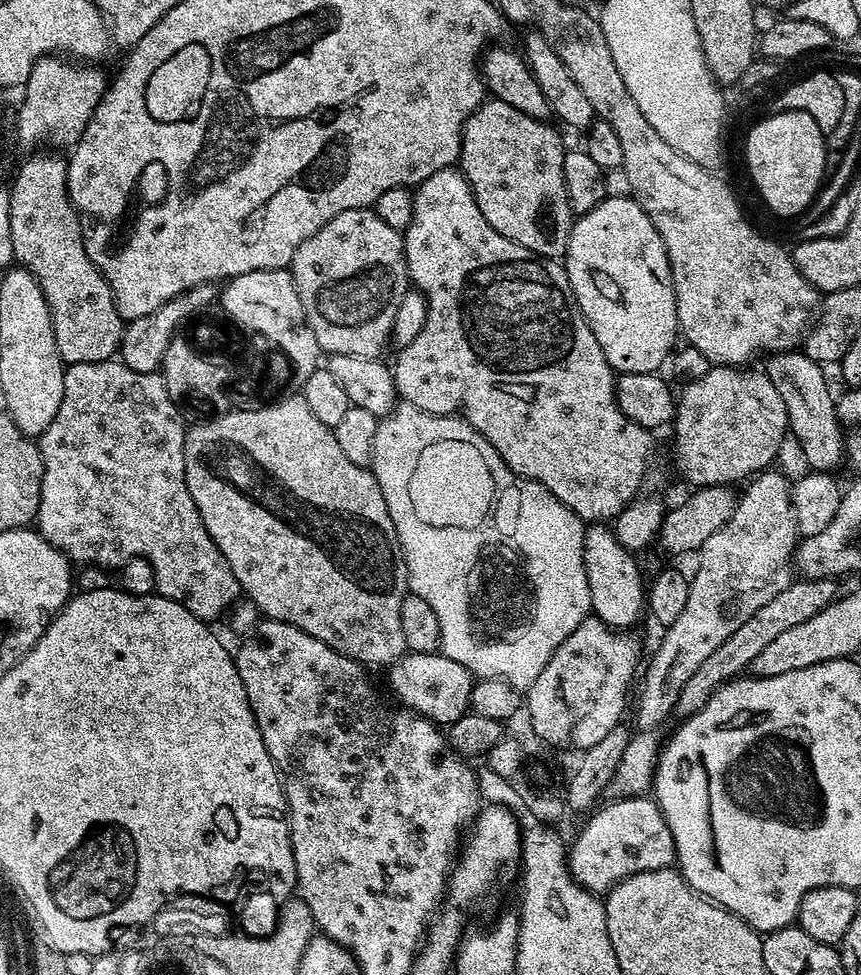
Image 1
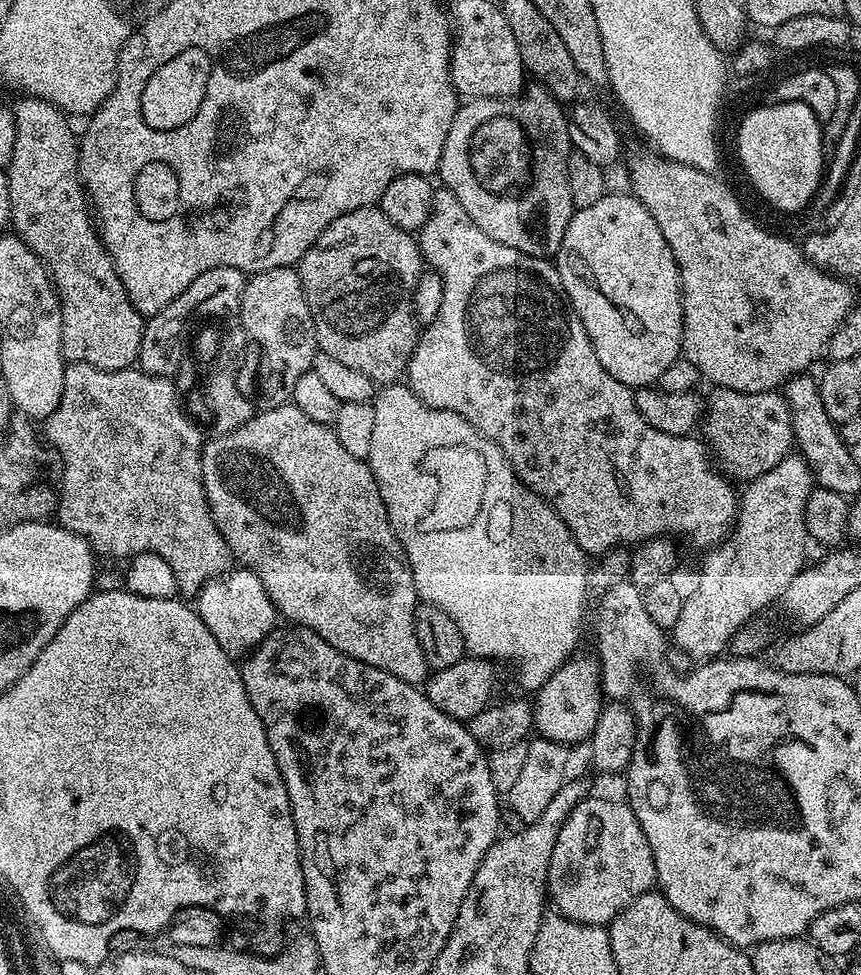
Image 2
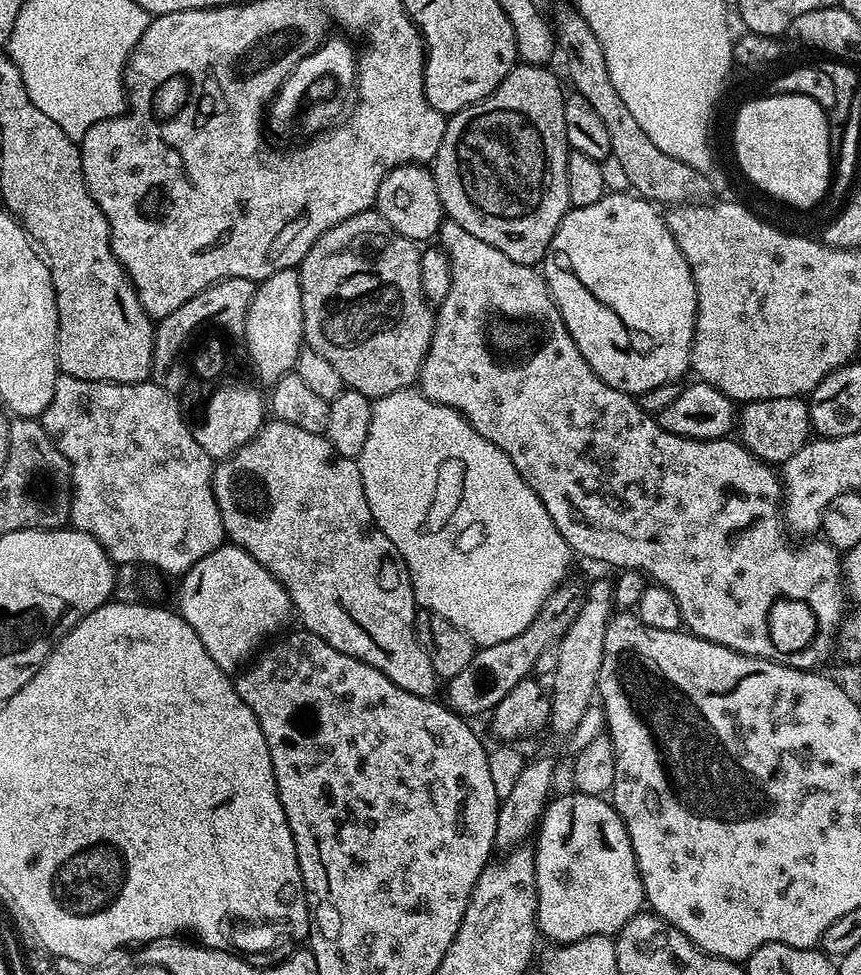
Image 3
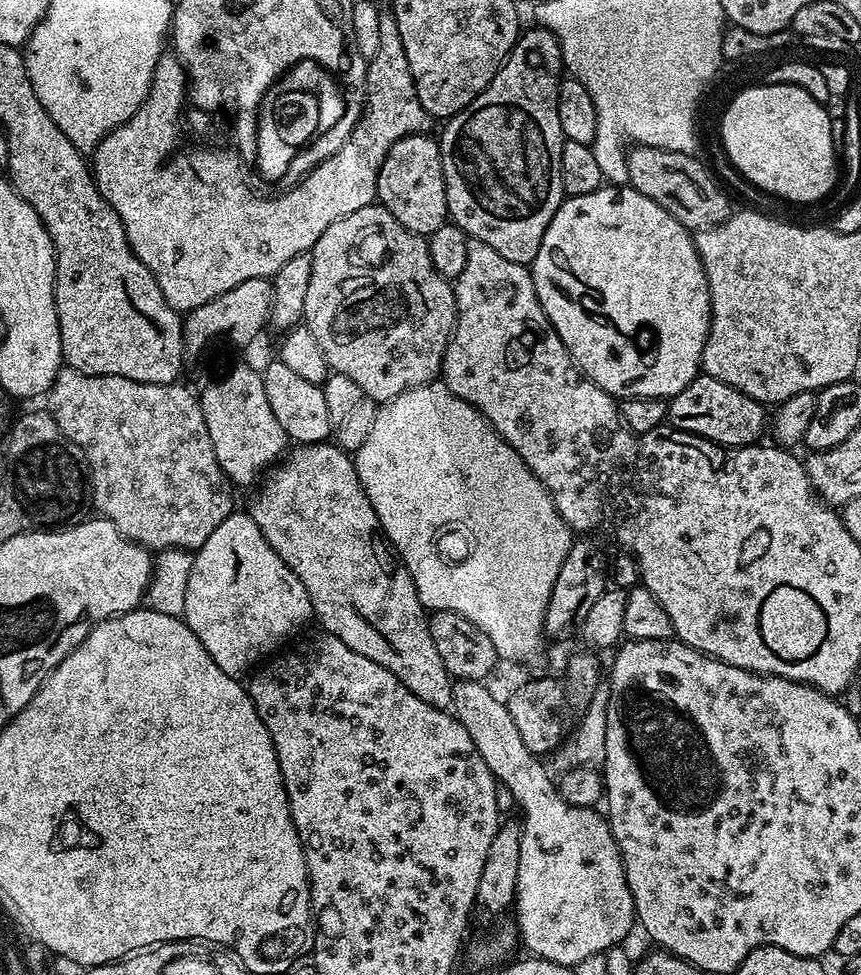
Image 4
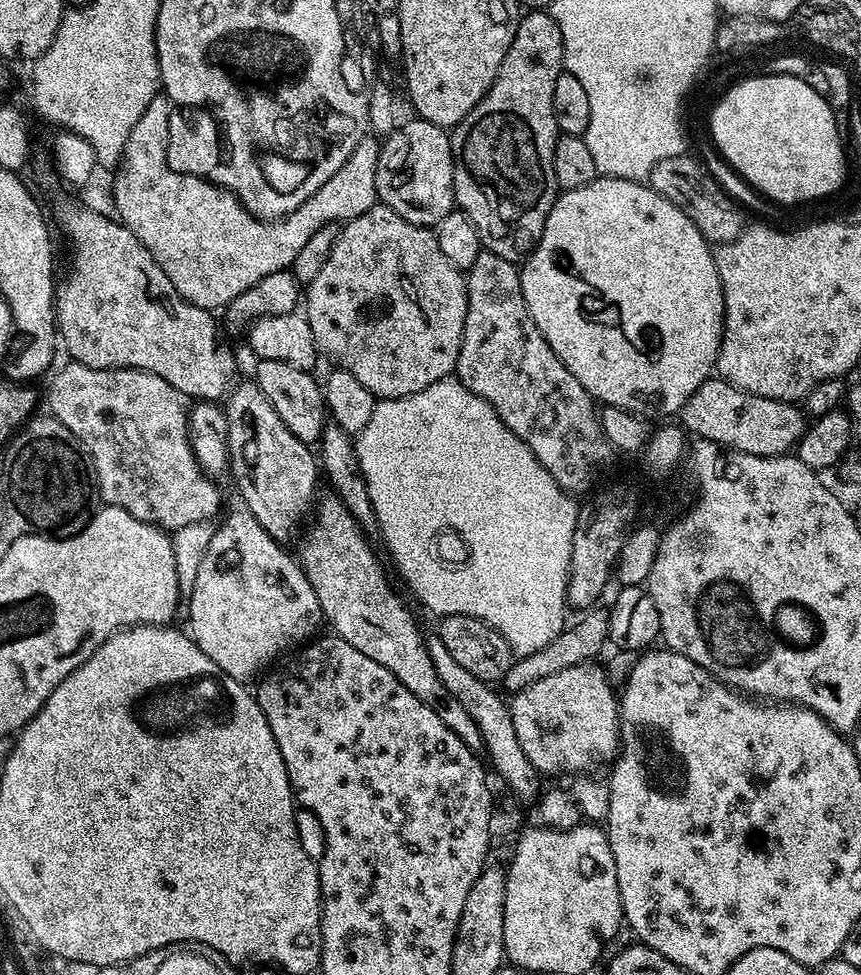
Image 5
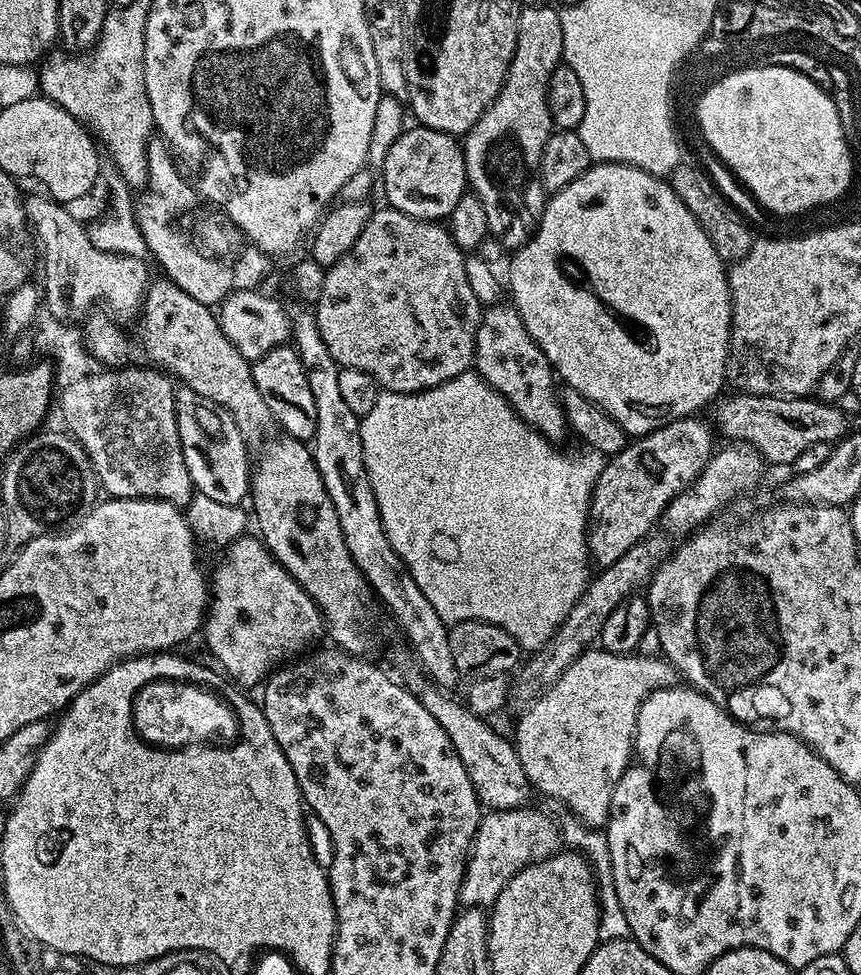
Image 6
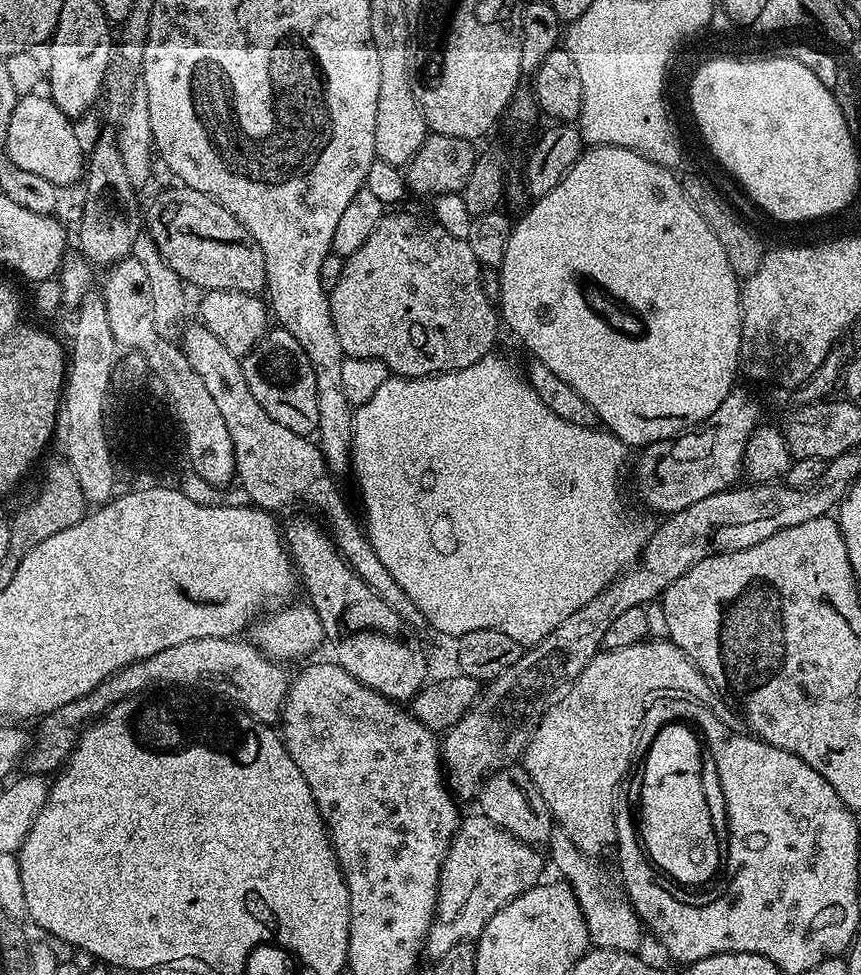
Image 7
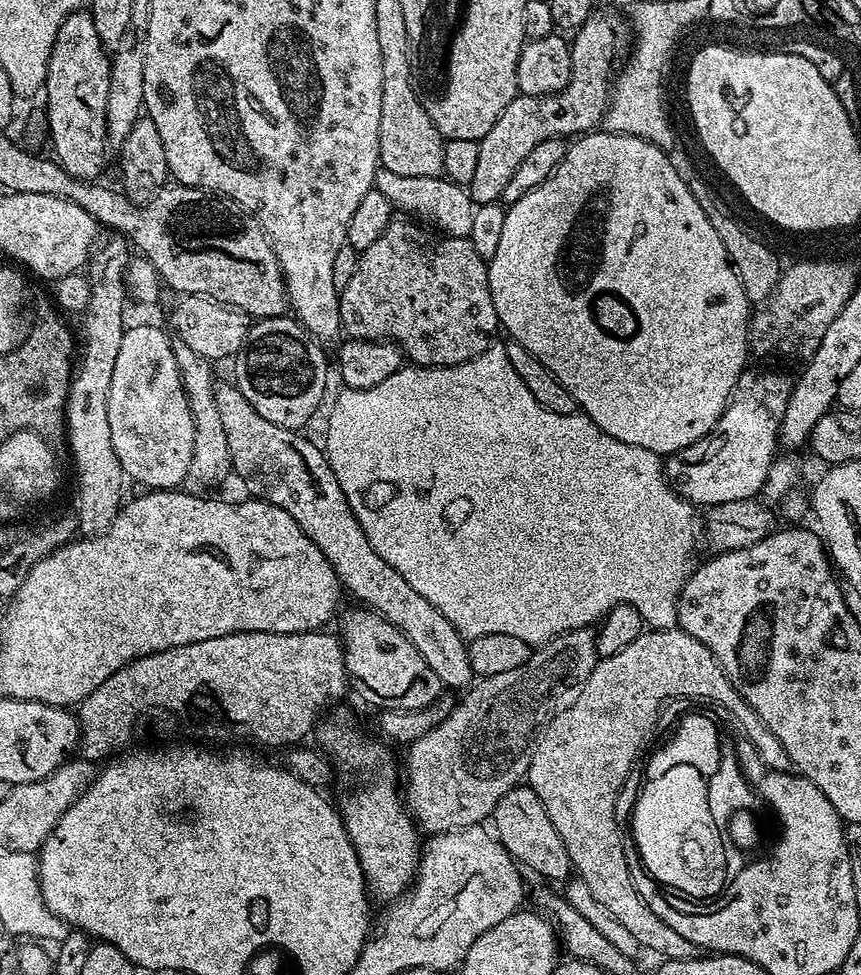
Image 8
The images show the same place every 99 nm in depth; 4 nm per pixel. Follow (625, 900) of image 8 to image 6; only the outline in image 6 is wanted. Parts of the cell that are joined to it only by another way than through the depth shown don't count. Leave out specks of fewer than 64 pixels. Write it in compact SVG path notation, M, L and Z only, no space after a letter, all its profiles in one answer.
M593 646L574 661L553 684L527 705L516 724L516 753L526 770L528 783L537 793L560 799L584 824L604 826L612 808L614 790L634 760L636 719L642 702L651 692L675 685L678 673L667 660L622 652L605 652Z

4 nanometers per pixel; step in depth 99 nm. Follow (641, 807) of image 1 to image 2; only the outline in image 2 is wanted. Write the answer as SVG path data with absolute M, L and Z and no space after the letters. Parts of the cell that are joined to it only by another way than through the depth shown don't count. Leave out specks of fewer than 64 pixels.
M589 798L566 818L550 854L546 893L559 915L579 924L607 926L634 898L653 891L655 884L650 842L627 803Z

